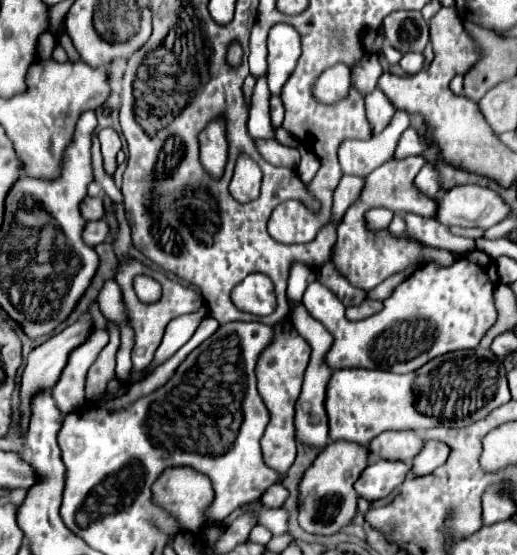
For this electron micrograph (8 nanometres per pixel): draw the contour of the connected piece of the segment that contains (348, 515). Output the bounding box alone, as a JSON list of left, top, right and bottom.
[298,442,368,536]

